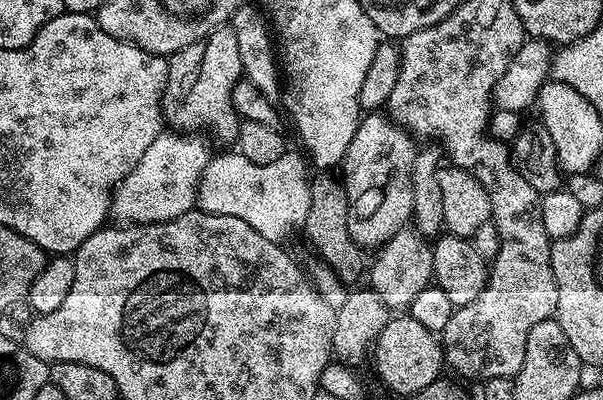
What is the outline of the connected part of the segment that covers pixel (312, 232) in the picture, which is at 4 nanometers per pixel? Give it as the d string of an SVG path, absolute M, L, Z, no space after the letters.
M315 175L310 178L311 196L309 213L301 226L301 233L307 236L309 244L315 248L315 253L320 262L332 269L339 280L344 283L355 281L359 276L364 276L365 261L363 265L364 250L359 248L356 241L349 235L349 199L347 188L342 180L335 175Z

